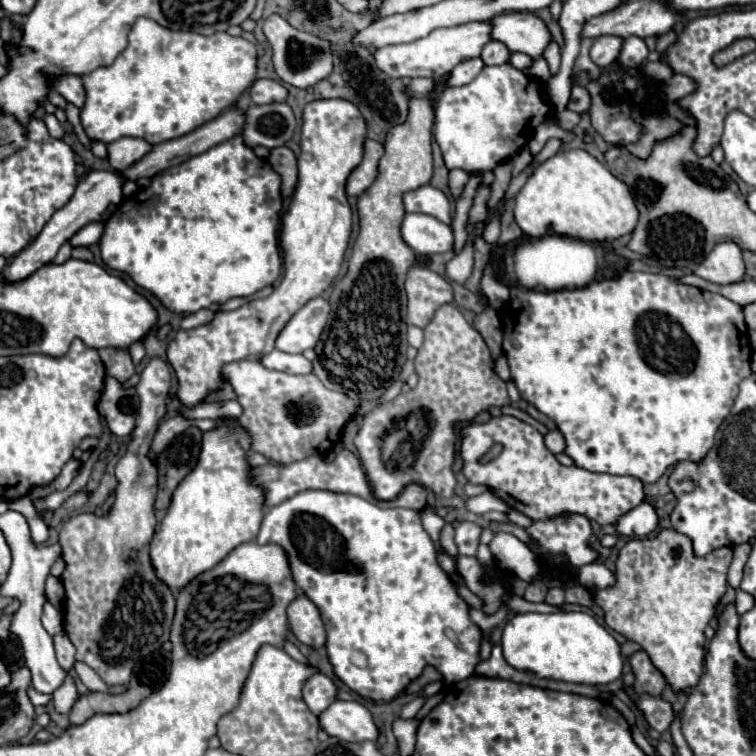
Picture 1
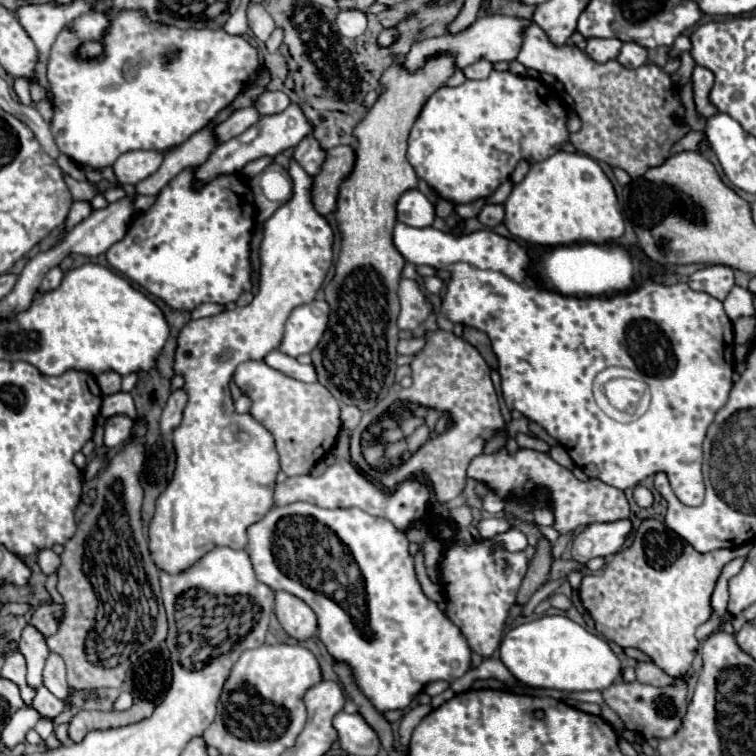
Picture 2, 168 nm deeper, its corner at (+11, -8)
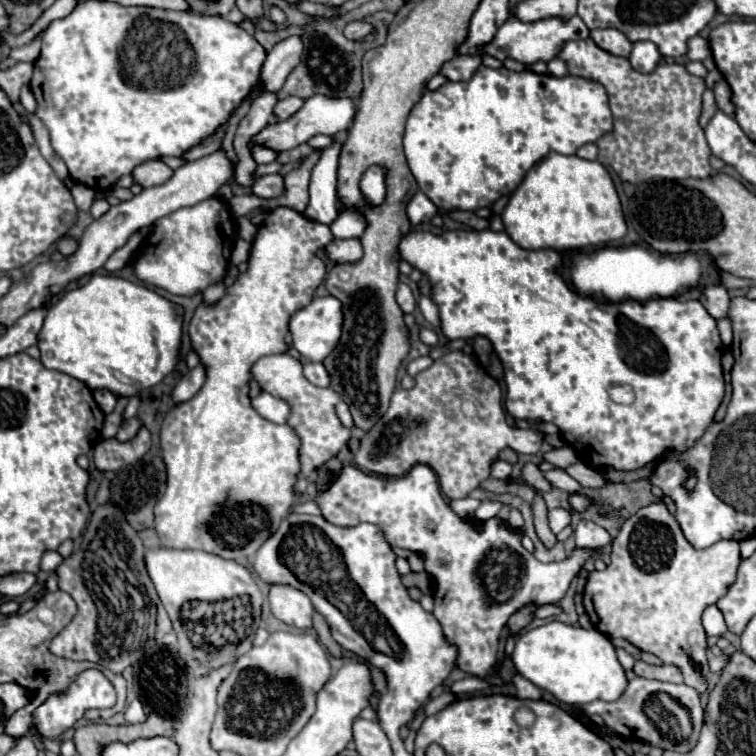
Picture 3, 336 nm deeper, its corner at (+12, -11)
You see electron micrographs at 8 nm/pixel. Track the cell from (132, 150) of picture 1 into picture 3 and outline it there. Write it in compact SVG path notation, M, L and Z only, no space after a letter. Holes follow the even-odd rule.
M148 159L132 169L132 177L140 187L154 187L172 177L172 169L160 159Z

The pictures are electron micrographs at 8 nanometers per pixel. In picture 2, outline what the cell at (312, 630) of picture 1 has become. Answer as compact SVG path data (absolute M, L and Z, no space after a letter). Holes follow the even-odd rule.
M275 592L275 614L283 630L297 640L307 640L317 632L315 612L301 598L289 592Z

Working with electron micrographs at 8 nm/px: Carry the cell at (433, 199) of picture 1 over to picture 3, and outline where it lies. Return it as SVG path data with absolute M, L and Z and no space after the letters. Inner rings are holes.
M418 191L410 199L410 203L406 207L406 215L408 215L408 221L412 223L412 227L416 227L420 223L428 223L436 215L436 205L422 191Z

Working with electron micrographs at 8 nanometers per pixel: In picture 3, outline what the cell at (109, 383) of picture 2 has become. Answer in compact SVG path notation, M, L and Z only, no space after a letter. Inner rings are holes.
M96 389L94 399L96 399L96 403L100 405L100 409L104 413L112 413L114 407L116 407L116 397L108 389Z

